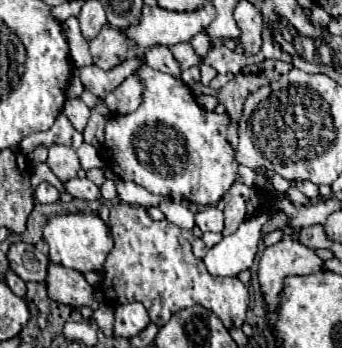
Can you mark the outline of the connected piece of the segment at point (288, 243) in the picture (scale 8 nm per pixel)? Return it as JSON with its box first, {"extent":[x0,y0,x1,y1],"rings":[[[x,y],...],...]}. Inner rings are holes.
{"extent":[258,236,322,330],"rings":[[[284,236],[280,242],[276,242],[274,246],[266,248],[262,252],[262,258],[258,262],[258,280],[260,280],[260,290],[264,296],[264,310],[266,310],[266,322],[270,326],[270,330],[276,328],[276,318],[278,318],[278,310],[280,310],[280,294],[284,288],[284,278],[286,276],[308,276],[308,274],[316,274],[322,270],[322,260],[314,254],[314,250],[306,248],[302,242],[298,242],[296,238]]]}

